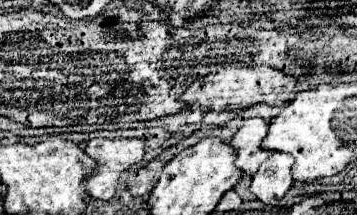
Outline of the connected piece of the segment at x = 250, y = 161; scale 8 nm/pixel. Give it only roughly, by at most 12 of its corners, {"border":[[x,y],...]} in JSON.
{"border":[[247,119],[231,139],[237,167],[247,175],[265,161],[259,145],[269,123]]}

